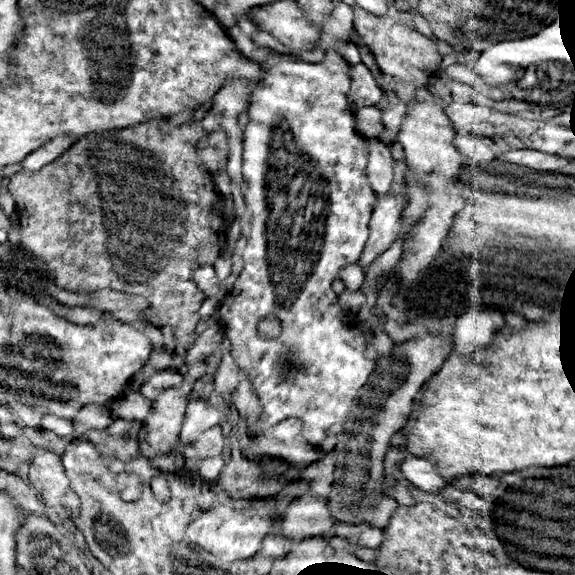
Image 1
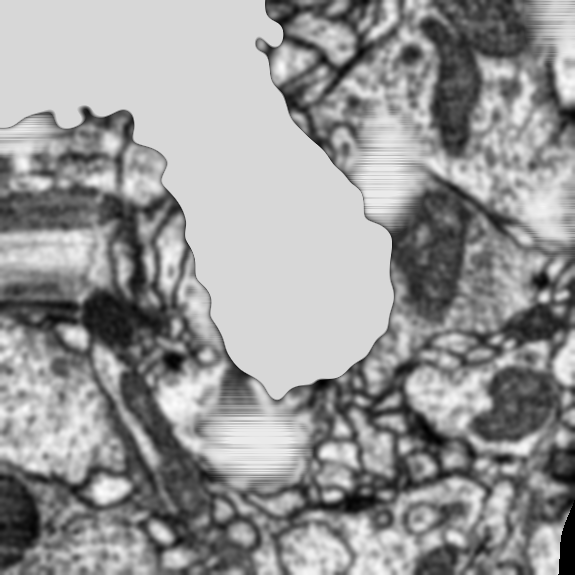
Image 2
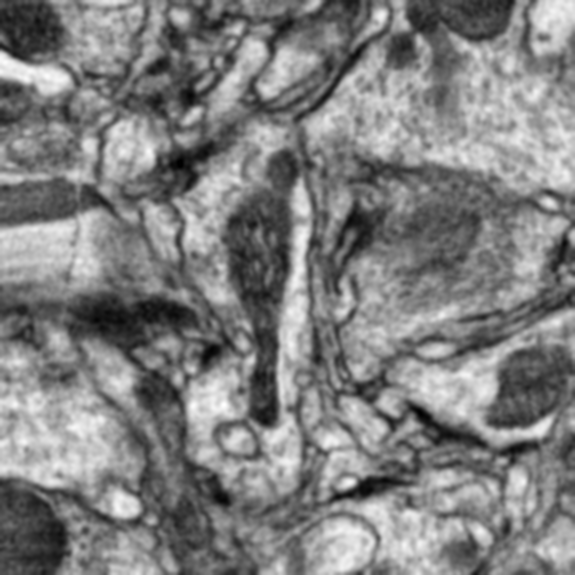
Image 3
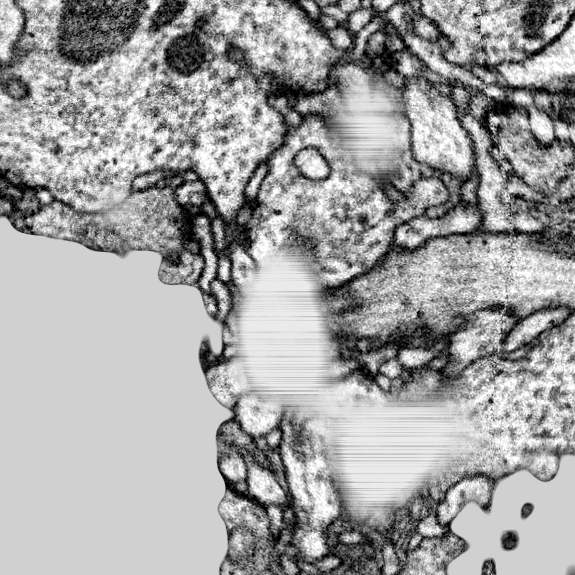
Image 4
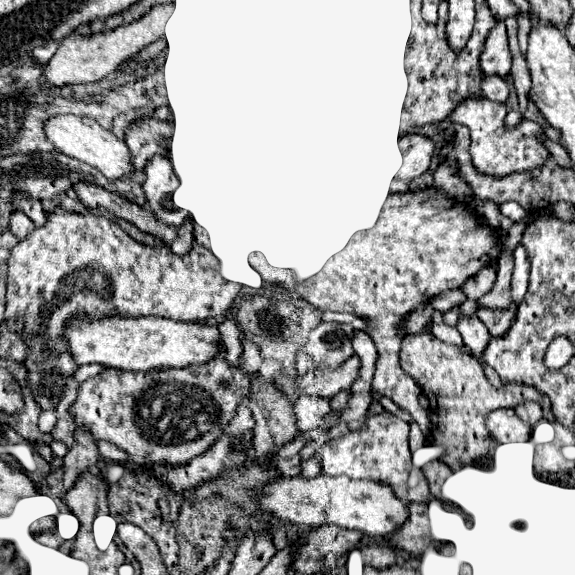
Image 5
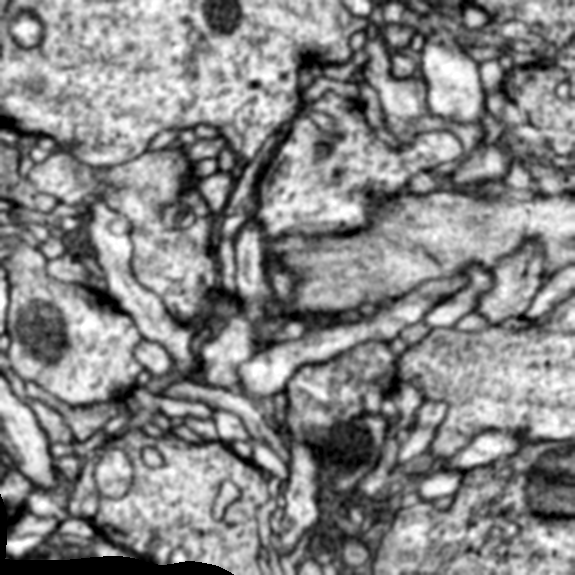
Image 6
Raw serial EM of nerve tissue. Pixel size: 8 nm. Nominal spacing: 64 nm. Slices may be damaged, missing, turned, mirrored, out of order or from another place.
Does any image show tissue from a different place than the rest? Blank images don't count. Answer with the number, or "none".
5

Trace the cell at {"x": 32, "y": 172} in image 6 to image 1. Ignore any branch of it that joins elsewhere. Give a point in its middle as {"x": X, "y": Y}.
{"x": 134, "y": 211}

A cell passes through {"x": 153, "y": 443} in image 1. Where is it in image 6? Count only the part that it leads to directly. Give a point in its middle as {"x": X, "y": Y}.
{"x": 219, "y": 359}

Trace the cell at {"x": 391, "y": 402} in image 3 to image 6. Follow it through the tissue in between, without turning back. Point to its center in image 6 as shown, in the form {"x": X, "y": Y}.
{"x": 156, "y": 360}

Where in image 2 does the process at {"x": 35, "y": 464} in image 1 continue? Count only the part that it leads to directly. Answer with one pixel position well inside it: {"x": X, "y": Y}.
{"x": 491, "y": 530}

